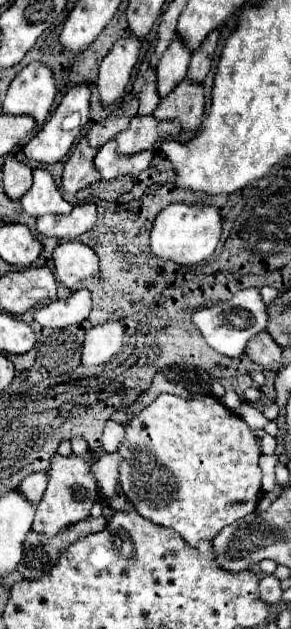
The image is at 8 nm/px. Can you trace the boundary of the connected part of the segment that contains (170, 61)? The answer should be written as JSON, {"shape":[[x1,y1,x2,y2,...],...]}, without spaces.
{"shape":[[175,37,155,69,159,99,167,97,167,93,171,93,171,89,175,89,175,85,179,85,179,81,183,81,187,77,189,57,191,57,191,53,187,51,187,47]]}

